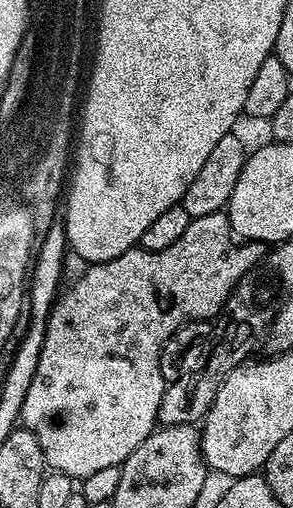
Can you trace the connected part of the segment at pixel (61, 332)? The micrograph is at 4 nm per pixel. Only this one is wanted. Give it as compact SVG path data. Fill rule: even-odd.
M214 211L205 217L192 219L189 229L185 229L181 241L173 241L173 245L169 245L169 249L145 251L142 247L136 245L130 251L121 253L121 257L113 257L104 263L90 264L85 277L81 277L81 281L70 284L66 288L68 291L64 290L54 302L47 319L44 344L41 345L40 356L37 360L36 375L29 384L29 391L25 395L24 404L21 405L19 413L22 426L33 432L37 437L37 445L41 445L44 464L51 471L65 473L72 481L81 481L93 473L98 473L101 469L122 465L129 455L151 435L151 432L156 429L159 423L159 406L165 386L159 368L159 358L165 341L169 341L173 332L178 327L184 327L186 323L214 320L222 311L223 306L227 304L227 298L230 297L231 290L235 288L237 281L241 277L245 277L245 273L249 273L249 269L257 266L264 254L264 244L240 241L235 232L232 231L231 223L226 214L223 211Z

